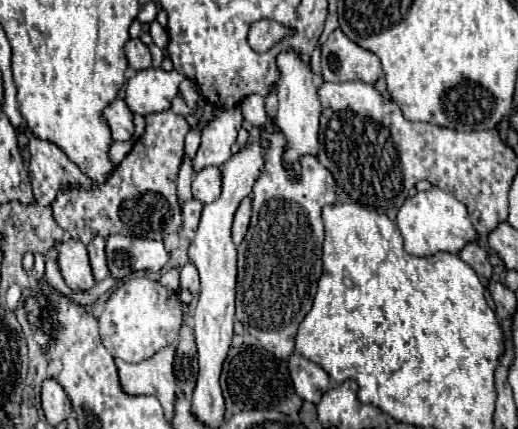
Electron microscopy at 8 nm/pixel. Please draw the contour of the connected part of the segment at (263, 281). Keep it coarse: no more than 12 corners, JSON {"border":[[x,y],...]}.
{"border":[[269,135],[237,247],[235,317],[293,353],[321,277],[335,179]]}

